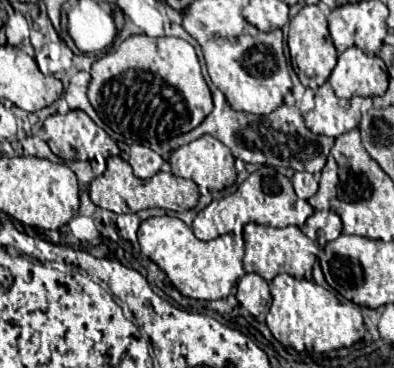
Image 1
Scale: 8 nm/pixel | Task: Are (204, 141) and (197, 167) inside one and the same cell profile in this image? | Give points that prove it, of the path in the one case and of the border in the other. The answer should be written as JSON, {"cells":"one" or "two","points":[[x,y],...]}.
{"cells":"one","points":[[191,159]]}

